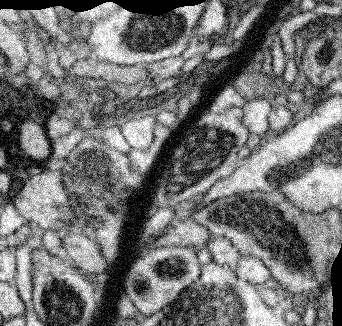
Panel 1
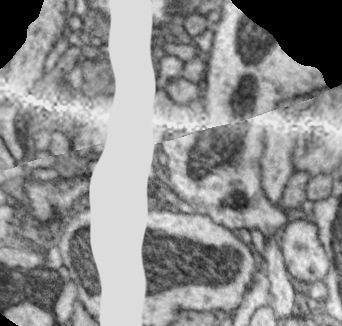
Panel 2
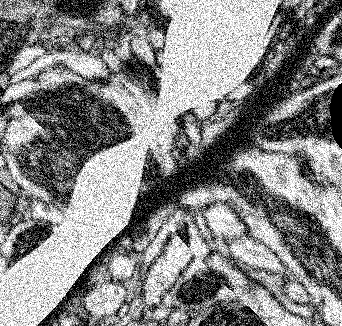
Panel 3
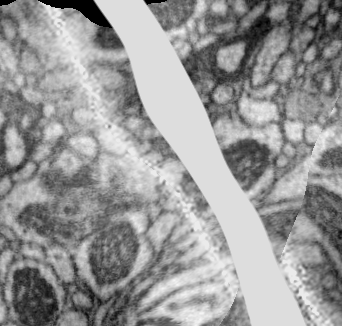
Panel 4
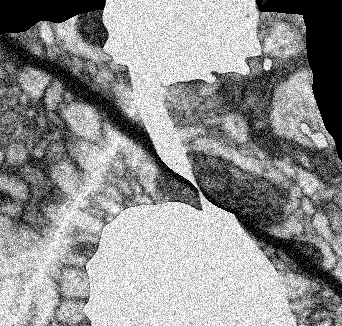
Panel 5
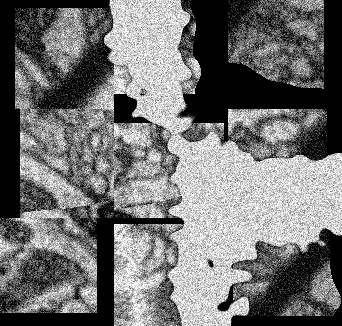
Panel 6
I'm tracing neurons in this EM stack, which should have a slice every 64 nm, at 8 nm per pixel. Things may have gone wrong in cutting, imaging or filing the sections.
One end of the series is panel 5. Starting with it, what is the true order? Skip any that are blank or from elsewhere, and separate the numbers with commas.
5, 3, 4, 1, 6, 2

